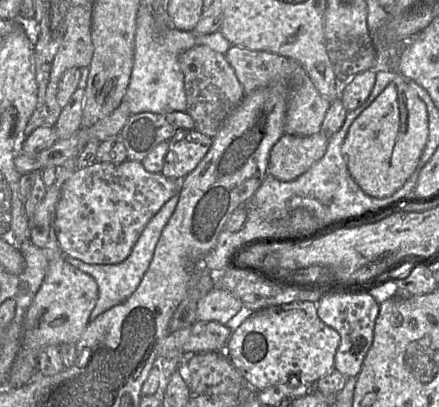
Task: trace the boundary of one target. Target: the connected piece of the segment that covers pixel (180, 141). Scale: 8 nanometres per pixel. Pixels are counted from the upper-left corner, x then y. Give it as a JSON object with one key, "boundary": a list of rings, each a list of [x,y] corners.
{"boundary":[[[196,128],[180,131],[169,140],[162,172],[167,177],[183,180],[204,158],[213,142]]]}

